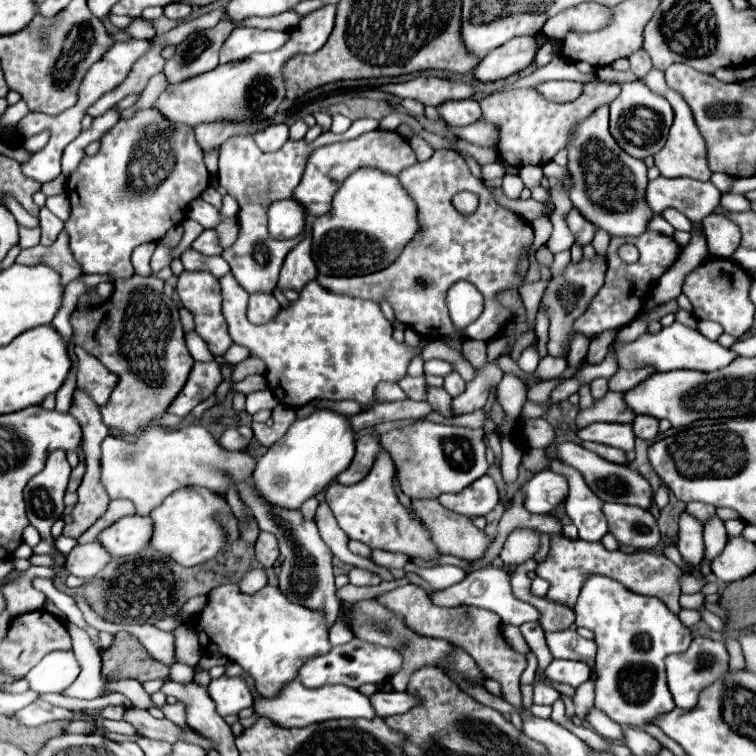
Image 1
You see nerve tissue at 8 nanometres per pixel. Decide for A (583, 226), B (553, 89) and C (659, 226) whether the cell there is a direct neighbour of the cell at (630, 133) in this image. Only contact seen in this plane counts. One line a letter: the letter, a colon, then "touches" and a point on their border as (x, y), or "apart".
A: apart
B: apart
C: apart

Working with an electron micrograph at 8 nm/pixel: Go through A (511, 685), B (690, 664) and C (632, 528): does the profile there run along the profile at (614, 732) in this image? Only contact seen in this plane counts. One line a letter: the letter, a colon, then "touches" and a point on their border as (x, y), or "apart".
A: apart
B: apart
C: apart

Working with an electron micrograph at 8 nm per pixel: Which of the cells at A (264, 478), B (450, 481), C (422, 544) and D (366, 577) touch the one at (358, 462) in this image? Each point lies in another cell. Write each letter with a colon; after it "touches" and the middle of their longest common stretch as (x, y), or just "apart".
A: touches (351, 459)
B: touches (380, 442)
C: touches (363, 477)
D: apart

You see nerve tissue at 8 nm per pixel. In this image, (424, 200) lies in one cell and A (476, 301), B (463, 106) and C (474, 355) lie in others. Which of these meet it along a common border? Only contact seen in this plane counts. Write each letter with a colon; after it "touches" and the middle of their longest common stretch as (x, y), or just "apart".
A: touches (448, 308)
B: apart
C: touches (476, 340)

